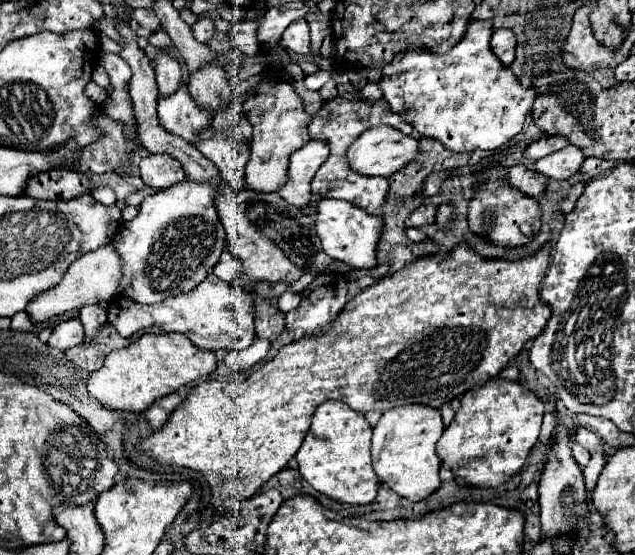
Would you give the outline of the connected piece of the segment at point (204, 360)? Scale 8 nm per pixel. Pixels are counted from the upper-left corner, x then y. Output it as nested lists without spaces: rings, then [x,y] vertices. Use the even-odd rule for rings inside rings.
[[[143,334],[133,344],[129,344],[123,350],[113,350],[107,358],[101,370],[91,372],[87,380],[87,390],[93,398],[97,398],[105,408],[113,410],[127,410],[127,412],[143,412],[147,410],[157,398],[163,398],[167,394],[177,392],[181,386],[187,386],[189,382],[195,382],[197,378],[203,378],[215,370],[215,354],[207,352],[203,348],[193,346],[183,334]]]

